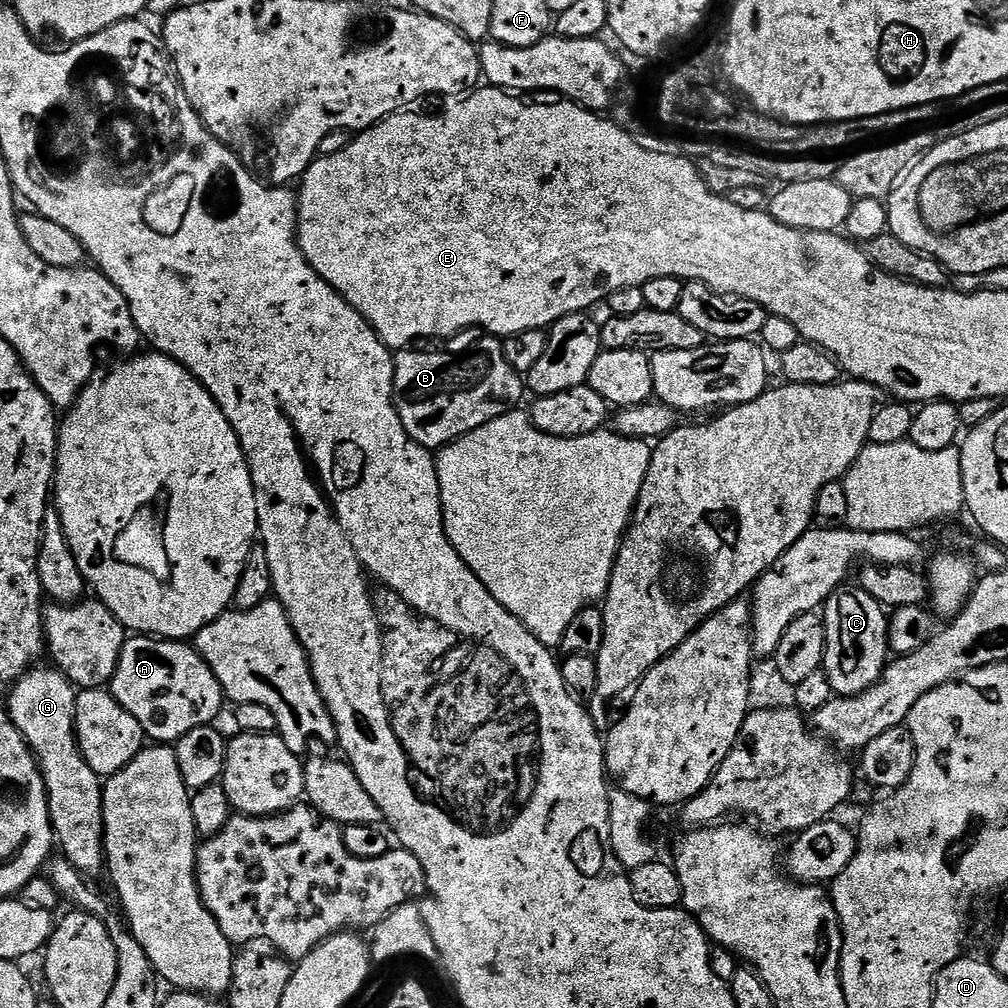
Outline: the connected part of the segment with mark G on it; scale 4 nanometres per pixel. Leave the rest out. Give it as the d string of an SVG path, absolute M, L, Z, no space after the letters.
M33 666L25 672L21 680L16 681L12 686L11 692L6 697L6 707L8 710L8 716L12 720L12 725L16 727L22 734L24 741L28 743L28 747L32 749L32 753L36 755L36 762L40 765L40 773L44 775L44 785L46 786L46 794L48 795L48 813L52 819L52 830L54 833L55 843L62 851L63 859L70 861L77 870L85 874L93 874L105 867L106 861L104 859L104 824L103 824L103 794L101 777L94 774L94 770L90 770L90 766L86 762L86 758L82 758L80 753L80 747L76 741L76 717L74 715L76 711L76 697L78 695L77 689L66 679L60 672L59 668L55 666L47 666L48 668L40 668L41 666Z

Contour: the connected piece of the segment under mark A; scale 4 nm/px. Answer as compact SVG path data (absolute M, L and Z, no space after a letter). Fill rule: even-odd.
M132 634L125 639L110 691L130 715L138 718L145 737L161 745L175 745L177 740L190 734L190 730L209 727L215 721L212 719L223 710L224 704L226 705L224 691L218 678L214 678L214 670L206 666L206 662L191 643L153 638L147 634Z

